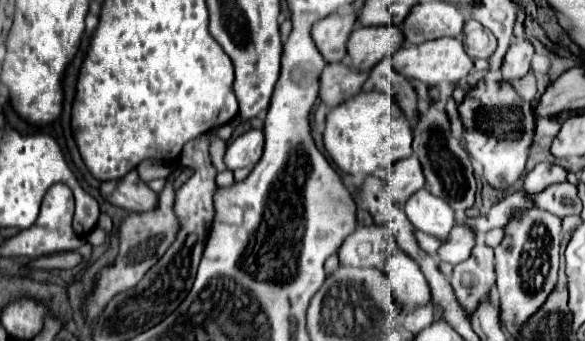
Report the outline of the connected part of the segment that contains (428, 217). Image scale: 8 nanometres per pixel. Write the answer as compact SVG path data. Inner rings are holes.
M428 189L416 191L404 205L406 217L418 231L426 231L428 235L434 235L440 243L446 241L446 235L450 233L454 225L454 211L452 207L440 199L434 197Z

